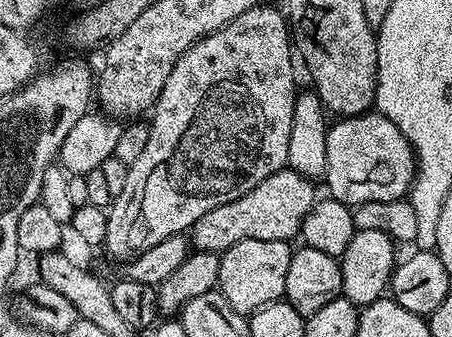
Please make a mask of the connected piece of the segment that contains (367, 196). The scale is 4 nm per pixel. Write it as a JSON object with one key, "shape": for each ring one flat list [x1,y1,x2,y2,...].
{"shape":[[370,109,364,115,351,115,329,123,327,169,323,180,329,186,328,198,356,209,365,202,404,200,415,183,417,156,399,133,395,121]]}

